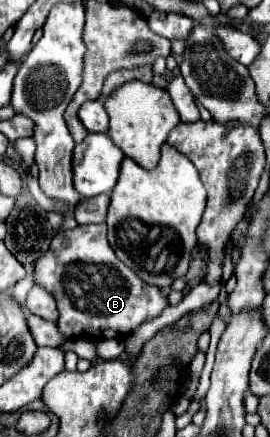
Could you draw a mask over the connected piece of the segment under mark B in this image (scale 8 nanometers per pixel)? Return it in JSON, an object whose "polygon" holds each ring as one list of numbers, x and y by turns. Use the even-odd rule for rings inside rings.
{"polygon":[[86,224,60,232,52,240,50,250,36,264,36,284,54,294,60,312,58,328,66,338,126,338,142,322,160,316,160,312,168,306,168,298,160,288,146,284,130,268,126,268,122,260,118,260,114,248,110,248,106,240,104,224]]}

